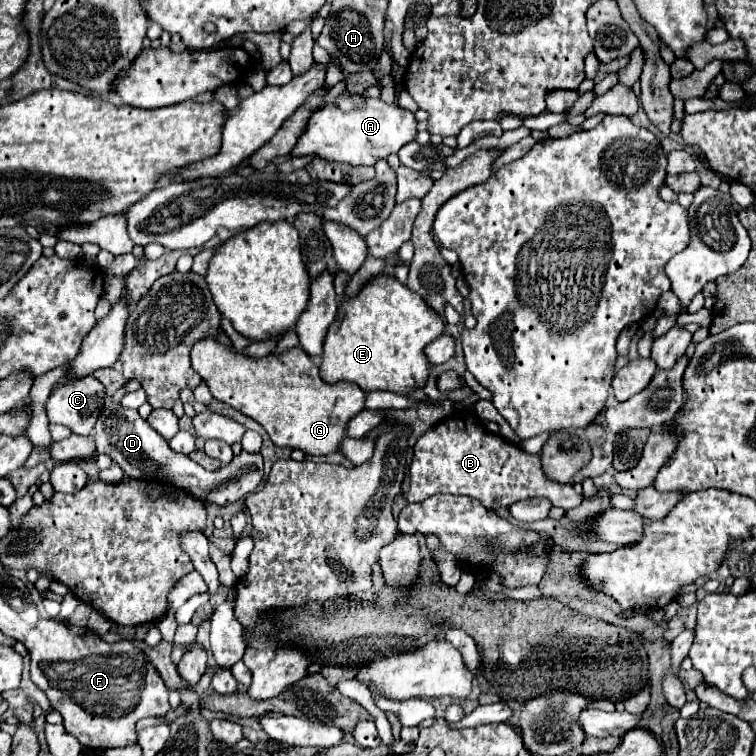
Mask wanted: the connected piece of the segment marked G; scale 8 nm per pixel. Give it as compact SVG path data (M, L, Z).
M212 338L198 340L192 348L192 366L210 386L216 400L230 404L264 426L276 446L300 448L312 456L326 456L340 448L346 438L348 420L364 410L366 392L352 384L328 384L320 378L318 366L298 346L282 354L268 354L260 360L236 356Z

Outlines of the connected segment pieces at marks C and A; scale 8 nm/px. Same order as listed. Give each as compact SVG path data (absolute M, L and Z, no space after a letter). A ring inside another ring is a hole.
M94 376L66 380L52 388L46 402L50 422L68 426L74 434L88 436L106 402L106 390Z
M344 90L332 104L316 110L304 134L292 148L292 156L318 156L328 162L344 162L350 166L374 166L380 158L396 154L416 136L416 118L410 110L386 104L380 98L364 98Z

